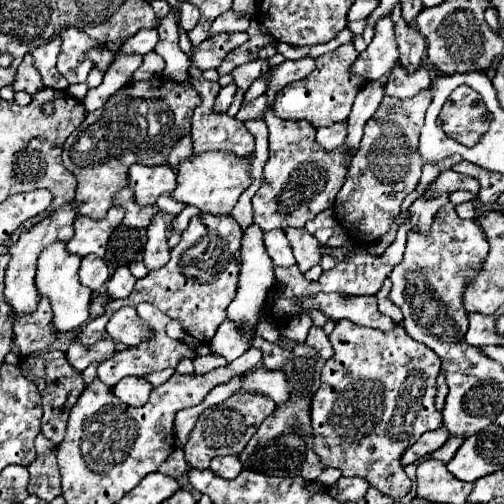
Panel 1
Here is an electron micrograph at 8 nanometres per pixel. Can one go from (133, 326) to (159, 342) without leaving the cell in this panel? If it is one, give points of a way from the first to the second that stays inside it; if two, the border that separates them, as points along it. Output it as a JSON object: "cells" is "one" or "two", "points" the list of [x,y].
{"cells":"two","points":[[127,347],[137,346],[137,343],[146,341],[151,336],[150,327],[138,316],[135,307]]}

